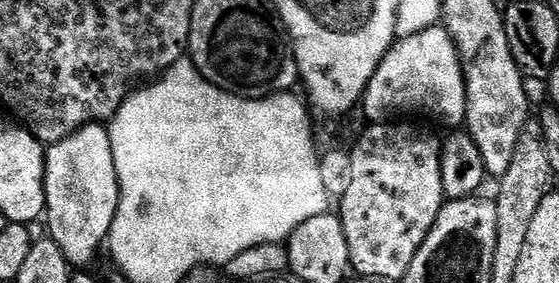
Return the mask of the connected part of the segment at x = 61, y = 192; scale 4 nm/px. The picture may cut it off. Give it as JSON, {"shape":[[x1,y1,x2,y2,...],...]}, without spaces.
{"shape":[[86,124,45,149,44,205,50,215,49,235,74,266,90,266,98,246,118,213,118,175,107,125]]}

